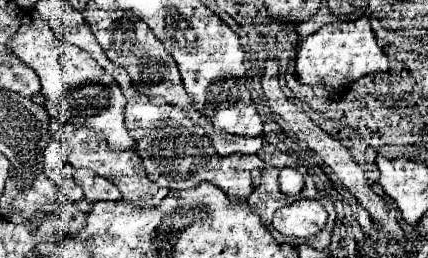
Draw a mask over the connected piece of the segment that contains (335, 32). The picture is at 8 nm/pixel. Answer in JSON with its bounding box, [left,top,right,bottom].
[296,16,388,90]

